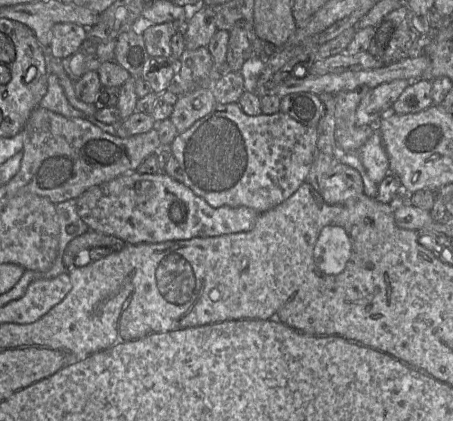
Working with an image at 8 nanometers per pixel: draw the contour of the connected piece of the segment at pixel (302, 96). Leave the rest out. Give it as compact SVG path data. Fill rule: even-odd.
M311 92L291 93L280 98L280 111L305 126L317 128L322 103L319 96Z

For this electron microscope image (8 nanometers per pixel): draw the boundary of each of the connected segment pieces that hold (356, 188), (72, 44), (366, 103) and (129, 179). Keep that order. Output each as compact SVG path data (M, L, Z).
M318 151L306 181L331 205L344 203L363 194L364 190L362 177L356 169Z
M57 23L51 28L49 50L58 59L74 54L87 36L87 28L75 23Z
M398 79L370 88L357 107L357 125L369 124L377 130L377 123L382 113L389 113L393 103L414 81L416 80Z
M137 171L120 175L90 188L76 199L76 203L79 217L90 230L115 236L126 244L132 245L247 232L254 227L259 214L261 214L245 206L212 207L189 187L166 173L145 174Z

